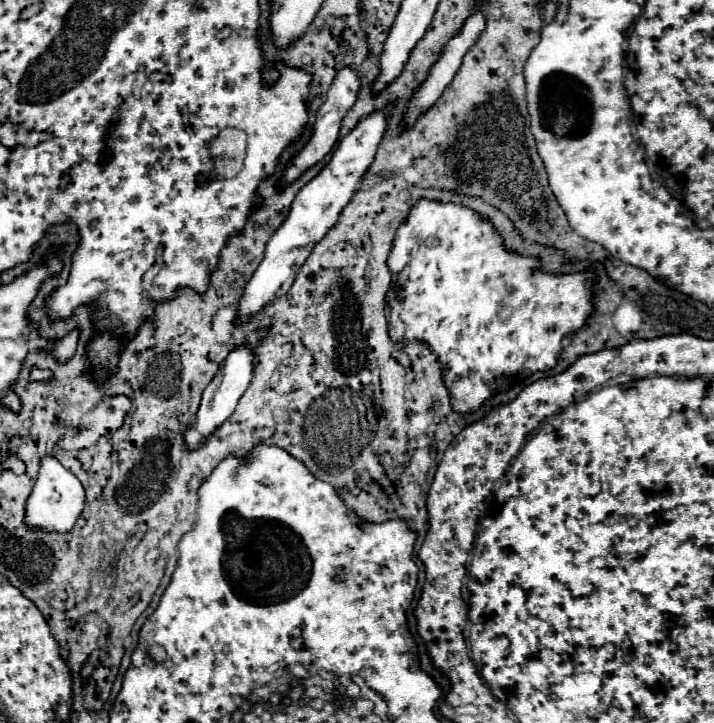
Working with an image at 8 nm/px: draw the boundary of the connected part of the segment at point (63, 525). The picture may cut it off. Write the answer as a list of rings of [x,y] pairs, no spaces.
[[[43,458],[32,493],[25,505],[25,526],[43,532],[71,532],[85,508],[85,490],[75,474],[53,458]]]

